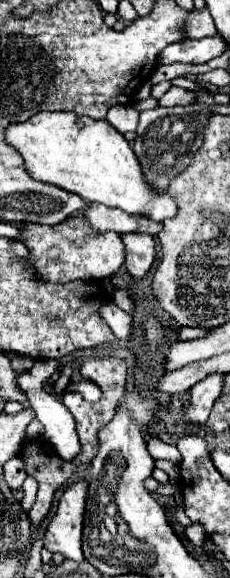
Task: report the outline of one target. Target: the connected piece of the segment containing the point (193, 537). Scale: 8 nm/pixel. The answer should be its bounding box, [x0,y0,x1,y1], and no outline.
[184,525,206,547]

